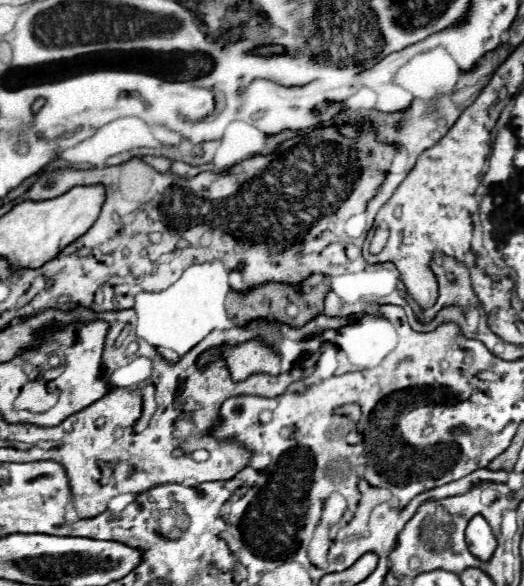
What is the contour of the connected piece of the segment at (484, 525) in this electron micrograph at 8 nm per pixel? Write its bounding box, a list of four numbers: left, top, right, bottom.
[466,515,496,561]

